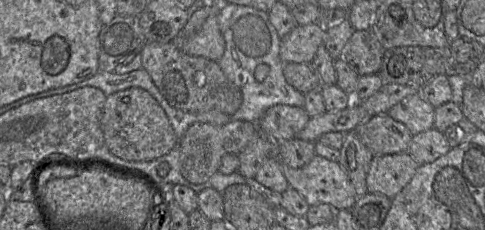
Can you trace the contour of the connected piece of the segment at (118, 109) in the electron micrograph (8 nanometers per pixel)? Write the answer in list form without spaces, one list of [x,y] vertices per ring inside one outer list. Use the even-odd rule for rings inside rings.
[[[128,88],[108,95],[102,111],[101,129],[105,146],[123,160],[153,160],[169,153],[179,142],[163,108],[143,88]]]

